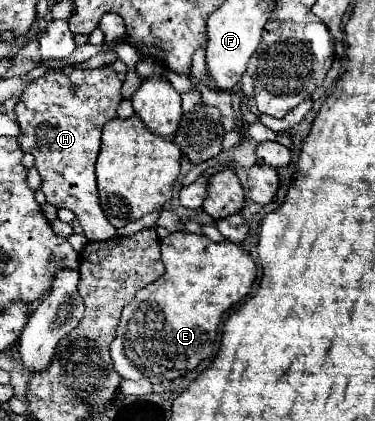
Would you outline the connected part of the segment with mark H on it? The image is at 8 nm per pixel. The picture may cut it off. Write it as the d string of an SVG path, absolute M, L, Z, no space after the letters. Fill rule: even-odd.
M100 67L100 69L74 69L70 75L64 75L62 71L46 73L38 81L32 81L24 93L20 95L20 101L16 105L16 119L20 125L18 143L22 151L34 155L34 167L38 169L42 177L42 193L46 195L46 201L54 205L56 209L70 209L76 219L80 221L84 235L88 241L108 241L116 237L116 229L108 223L106 215L100 209L98 203L98 191L96 191L96 175L94 175L94 163L100 151L100 135L106 121L116 117L116 109L122 101L120 95L122 81L116 77L114 71ZM78 87L74 93L72 89Z

